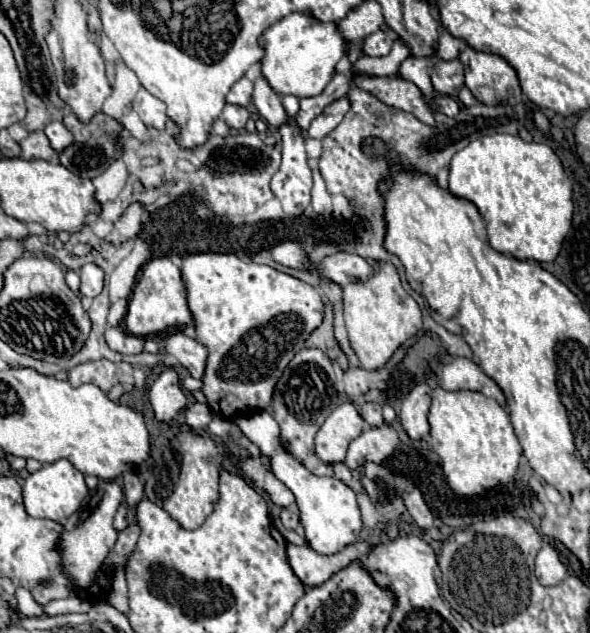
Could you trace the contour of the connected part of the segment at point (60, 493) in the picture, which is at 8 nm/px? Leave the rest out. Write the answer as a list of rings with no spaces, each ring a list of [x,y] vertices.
[[[59,459],[51,465],[43,465],[39,471],[31,473],[25,483],[23,483],[23,499],[25,499],[25,509],[31,517],[41,517],[41,519],[51,519],[55,523],[63,523],[75,509],[79,509],[83,497],[87,495],[87,485],[83,481],[83,473],[73,467],[71,461]]]

